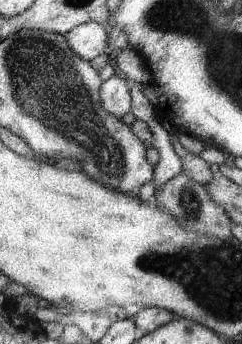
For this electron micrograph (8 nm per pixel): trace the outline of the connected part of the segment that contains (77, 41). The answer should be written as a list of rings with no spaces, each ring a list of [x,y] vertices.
[[[90,21],[76,25],[62,35],[67,37],[69,46],[84,60],[94,60],[100,54],[109,52],[109,26],[99,22]]]

